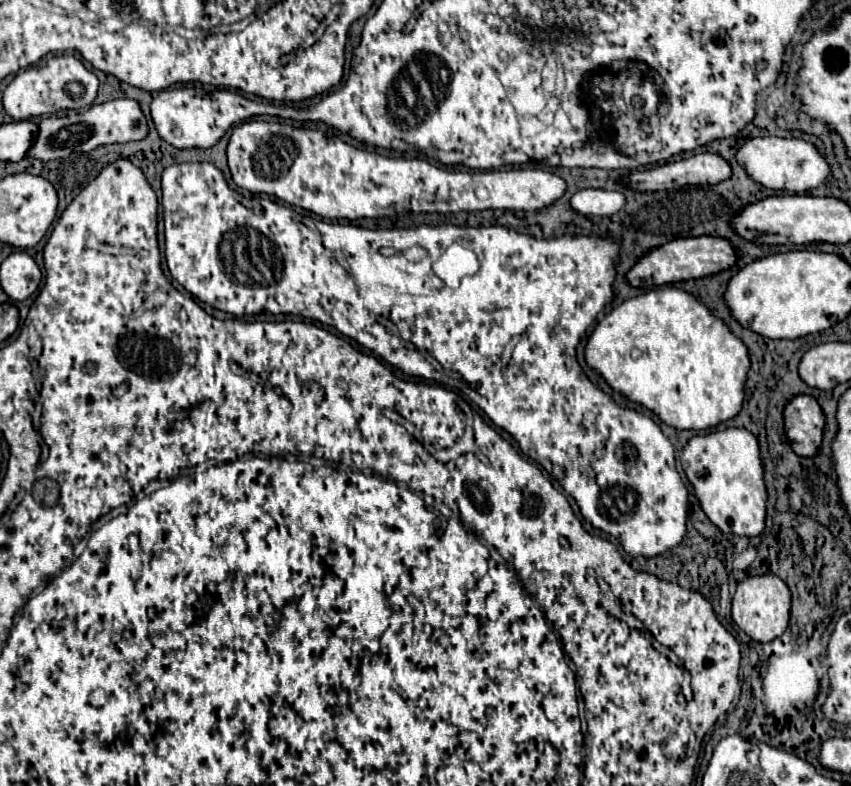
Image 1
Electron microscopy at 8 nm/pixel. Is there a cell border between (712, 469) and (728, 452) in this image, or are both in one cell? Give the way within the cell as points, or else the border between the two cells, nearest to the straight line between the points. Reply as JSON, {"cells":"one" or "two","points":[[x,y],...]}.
{"cells":"one","points":[[720,461]]}

